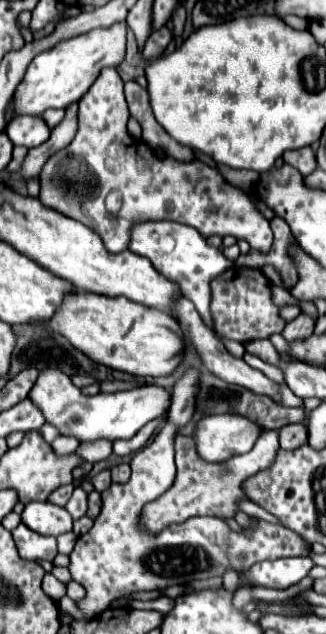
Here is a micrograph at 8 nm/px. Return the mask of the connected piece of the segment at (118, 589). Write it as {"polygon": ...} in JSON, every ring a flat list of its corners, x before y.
{"polygon":[[188,370,172,390,172,404,168,408,168,422,154,438,150,446,138,450,130,462,132,476,126,484,112,484,102,492,102,510,94,520,90,532,76,540,70,554,72,580,86,588,86,598,80,602,86,618,94,618,104,612,112,600,136,590,156,590,174,584,188,584,192,580,222,576,226,568,234,568,240,574,260,560,276,560,288,556,306,556,304,540,276,524,258,520,254,528,246,532,232,532,220,518,190,518,184,524,172,524,158,536,152,536,140,528,142,506,160,498,174,482,174,440,182,428,194,416,194,396,198,390,198,372]]}

